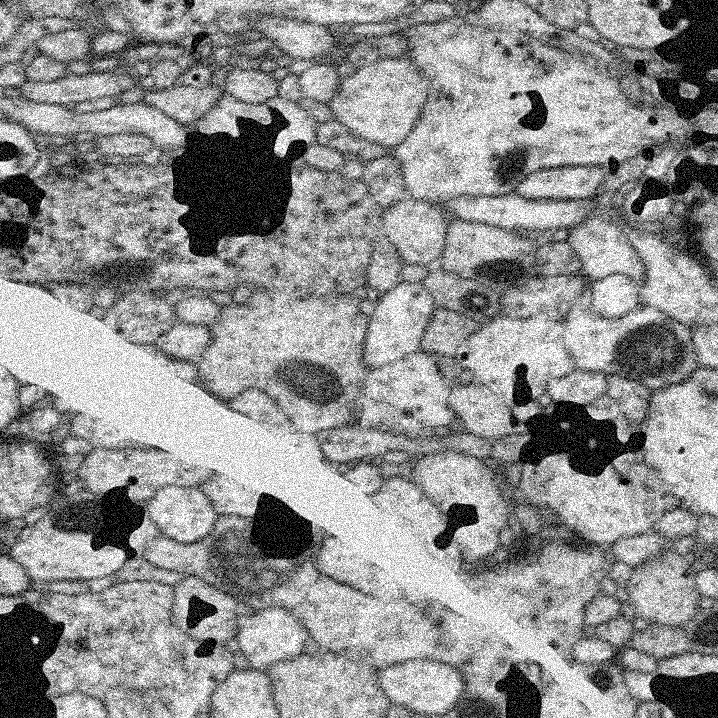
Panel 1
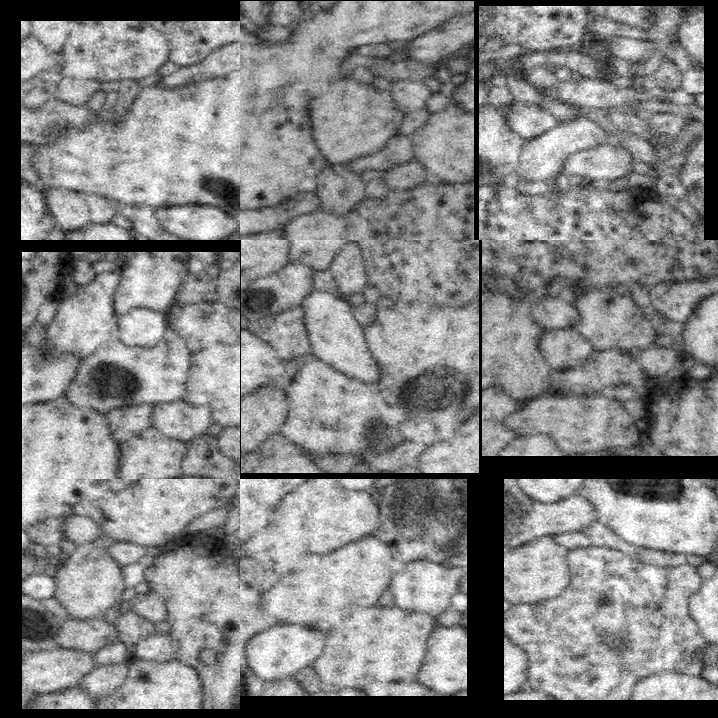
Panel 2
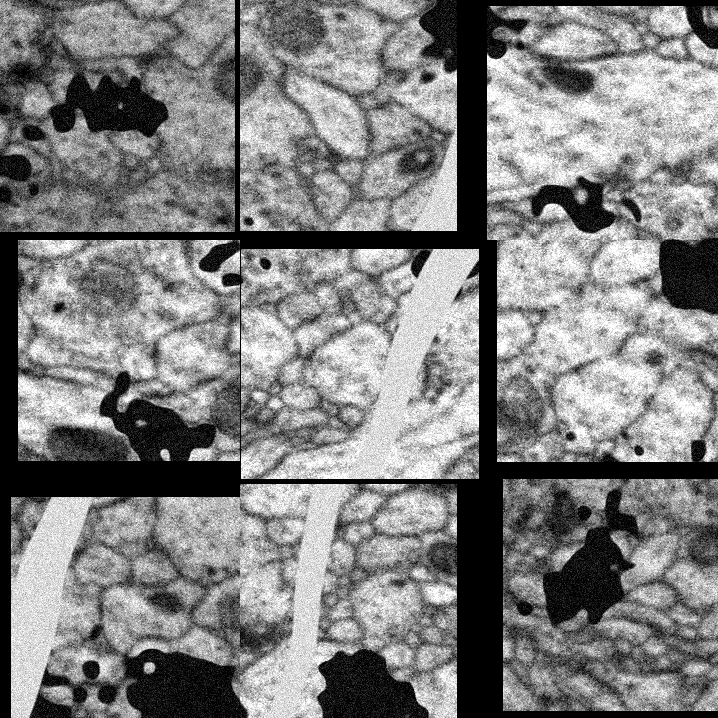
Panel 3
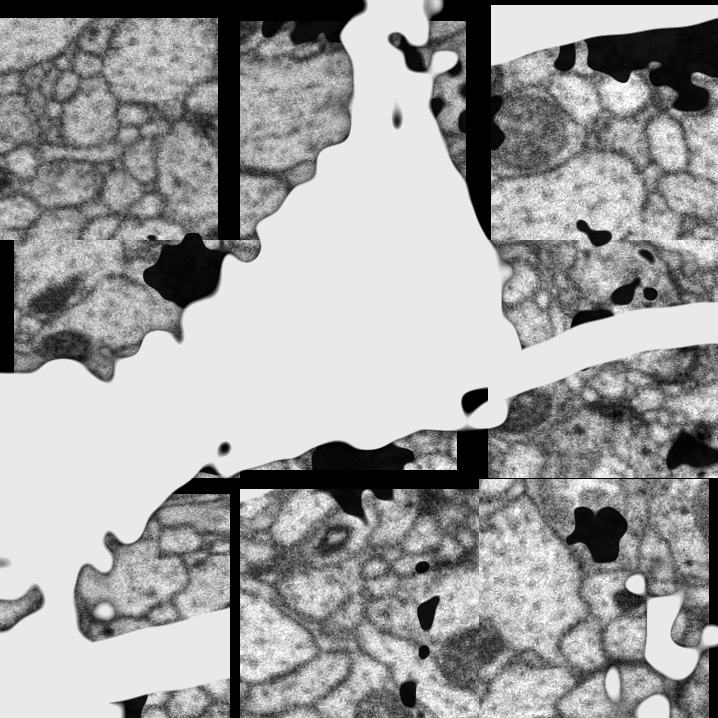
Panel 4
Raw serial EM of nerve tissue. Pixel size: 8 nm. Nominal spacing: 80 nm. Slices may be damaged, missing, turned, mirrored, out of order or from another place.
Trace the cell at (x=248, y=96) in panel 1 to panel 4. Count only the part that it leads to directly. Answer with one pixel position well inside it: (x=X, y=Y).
(x=517, y=281)

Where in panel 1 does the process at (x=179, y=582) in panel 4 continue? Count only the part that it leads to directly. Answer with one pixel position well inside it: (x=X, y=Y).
(x=381, y=101)

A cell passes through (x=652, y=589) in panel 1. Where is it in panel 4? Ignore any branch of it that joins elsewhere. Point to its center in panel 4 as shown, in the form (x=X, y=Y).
(x=90, y=118)

